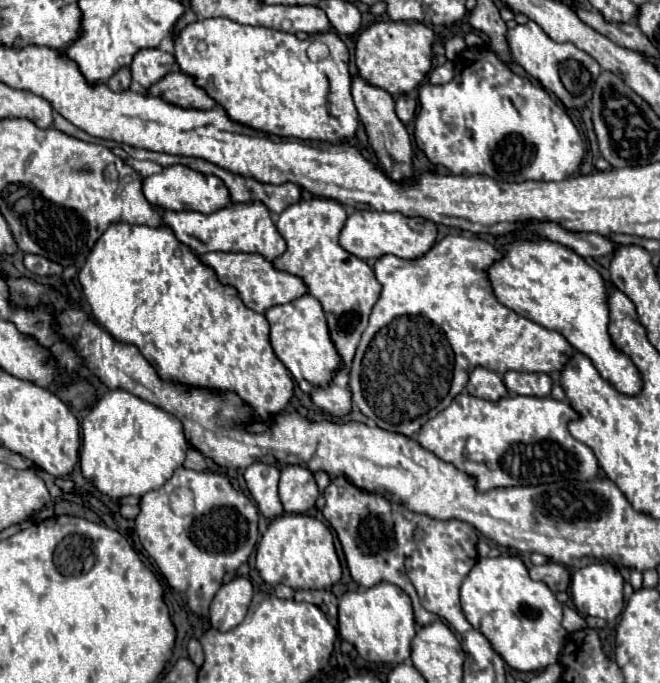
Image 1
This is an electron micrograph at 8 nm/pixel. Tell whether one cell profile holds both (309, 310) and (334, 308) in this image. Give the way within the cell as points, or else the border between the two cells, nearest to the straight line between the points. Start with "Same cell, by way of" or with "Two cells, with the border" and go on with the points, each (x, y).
Two cells, with the border (307, 294), (315, 297), (325, 312), (331, 341), (335, 345), (338, 356), (341, 357), (341, 363)

